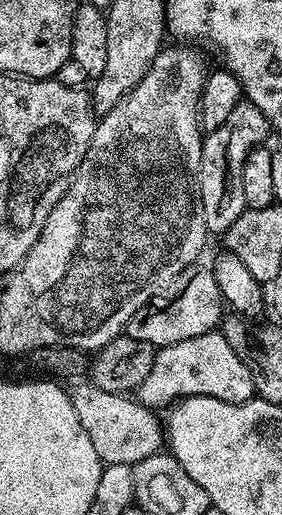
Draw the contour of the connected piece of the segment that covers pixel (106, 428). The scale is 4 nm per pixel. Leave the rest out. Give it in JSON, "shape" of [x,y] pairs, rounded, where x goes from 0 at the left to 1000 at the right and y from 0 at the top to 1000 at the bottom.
{"shape":[[[316,742],[266,744],[245,763],[255,788],[270,788],[270,804],[284,810],[284,827],[312,835],[312,850],[326,850],[326,866],[340,866],[340,882],[355,882],[365,903],[472,905],[578,876],[578,825],[564,810],[557,816],[546,810],[557,806],[486,775],[426,761],[372,761],[355,757],[355,750]]]}

